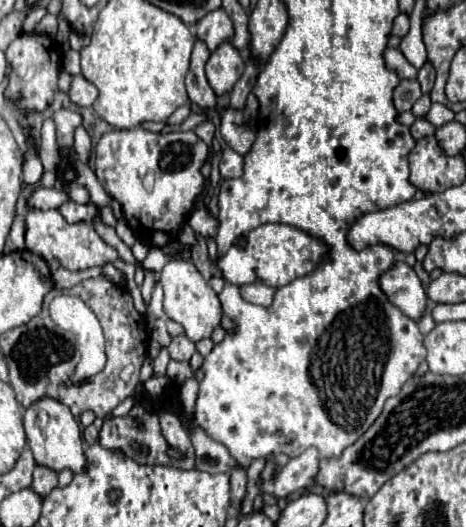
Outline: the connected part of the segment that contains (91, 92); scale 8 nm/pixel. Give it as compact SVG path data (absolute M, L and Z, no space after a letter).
M75 76L71 82L69 98L73 104L77 104L81 108L89 108L97 98L97 88L91 82L87 82L83 76Z

